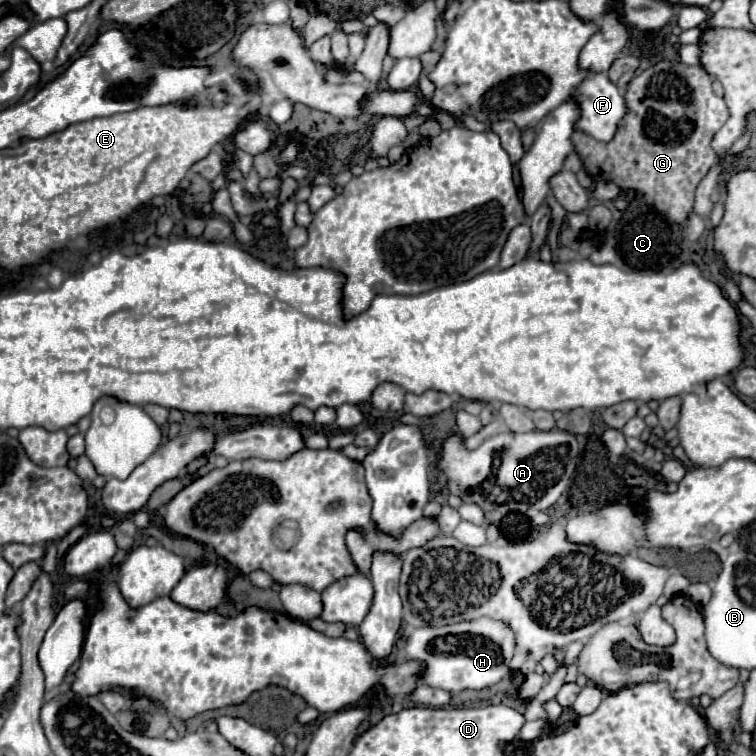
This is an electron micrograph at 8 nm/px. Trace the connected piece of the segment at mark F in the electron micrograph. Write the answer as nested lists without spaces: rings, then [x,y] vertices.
[[[595,73],[583,79],[573,93],[581,105],[581,119],[577,129],[589,133],[597,141],[611,141],[623,115],[627,115],[627,101],[621,89],[609,81],[607,75]]]

